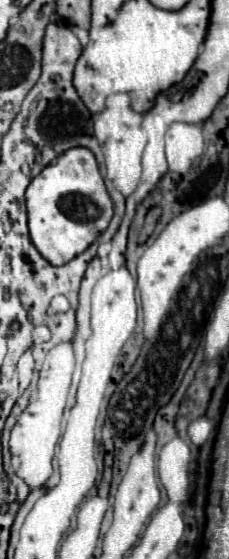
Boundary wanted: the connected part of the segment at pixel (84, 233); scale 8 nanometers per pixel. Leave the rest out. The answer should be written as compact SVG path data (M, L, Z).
M72 147L52 167L44 167L26 189L26 209L30 239L46 261L64 265L80 255L112 219L112 199L98 171L94 153L86 147Z

